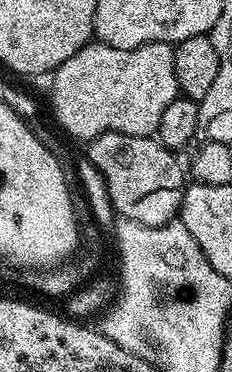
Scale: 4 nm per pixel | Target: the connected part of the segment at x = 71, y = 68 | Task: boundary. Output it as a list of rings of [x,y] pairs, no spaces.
[[[151,41],[133,49],[119,49],[103,43],[89,43],[57,68],[52,80],[52,113],[72,137],[87,143],[103,133],[125,133],[151,137],[160,128],[162,113],[180,93],[176,78],[176,54],[167,41]]]

